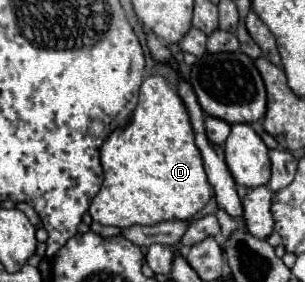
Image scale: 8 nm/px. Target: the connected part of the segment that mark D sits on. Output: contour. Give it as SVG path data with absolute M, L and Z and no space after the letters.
M151 75L143 81L131 121L123 129L113 131L101 145L101 165L103 185L89 207L93 221L101 225L123 229L171 219L191 219L213 195L185 103L177 87L169 85L161 75Z

